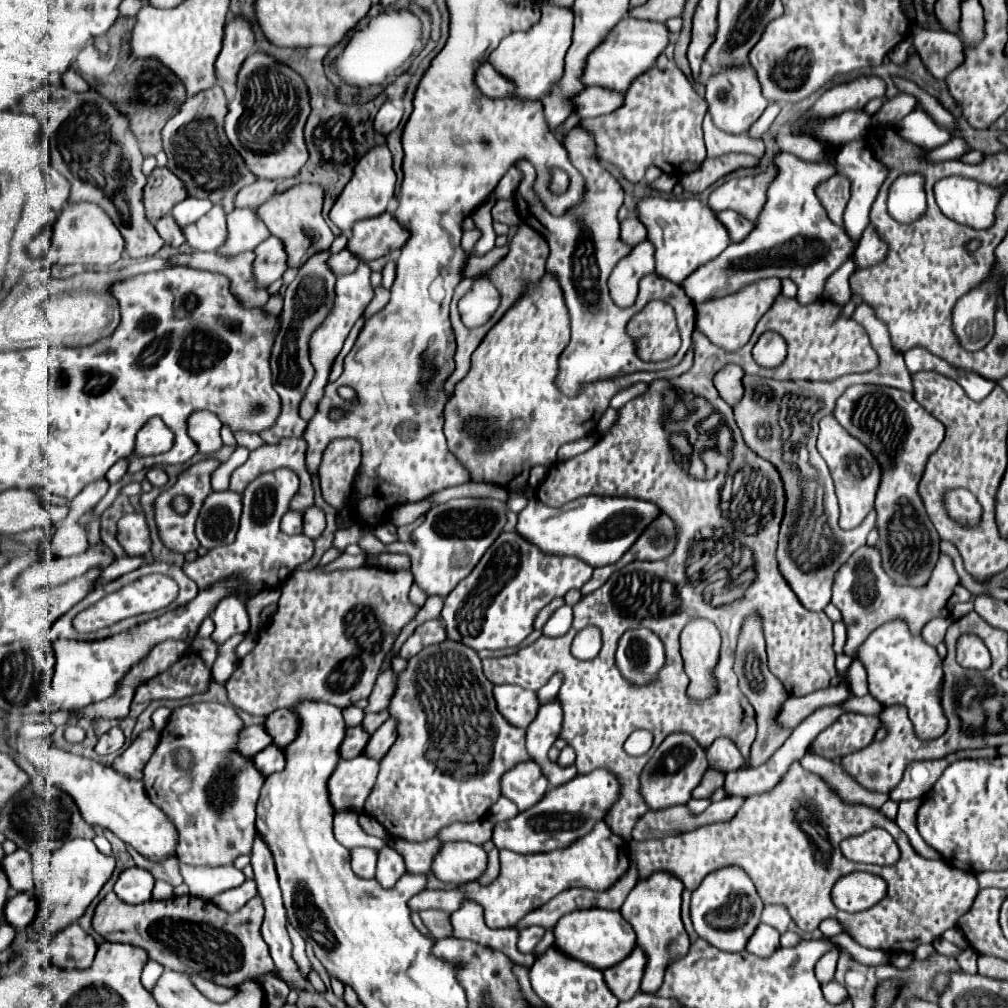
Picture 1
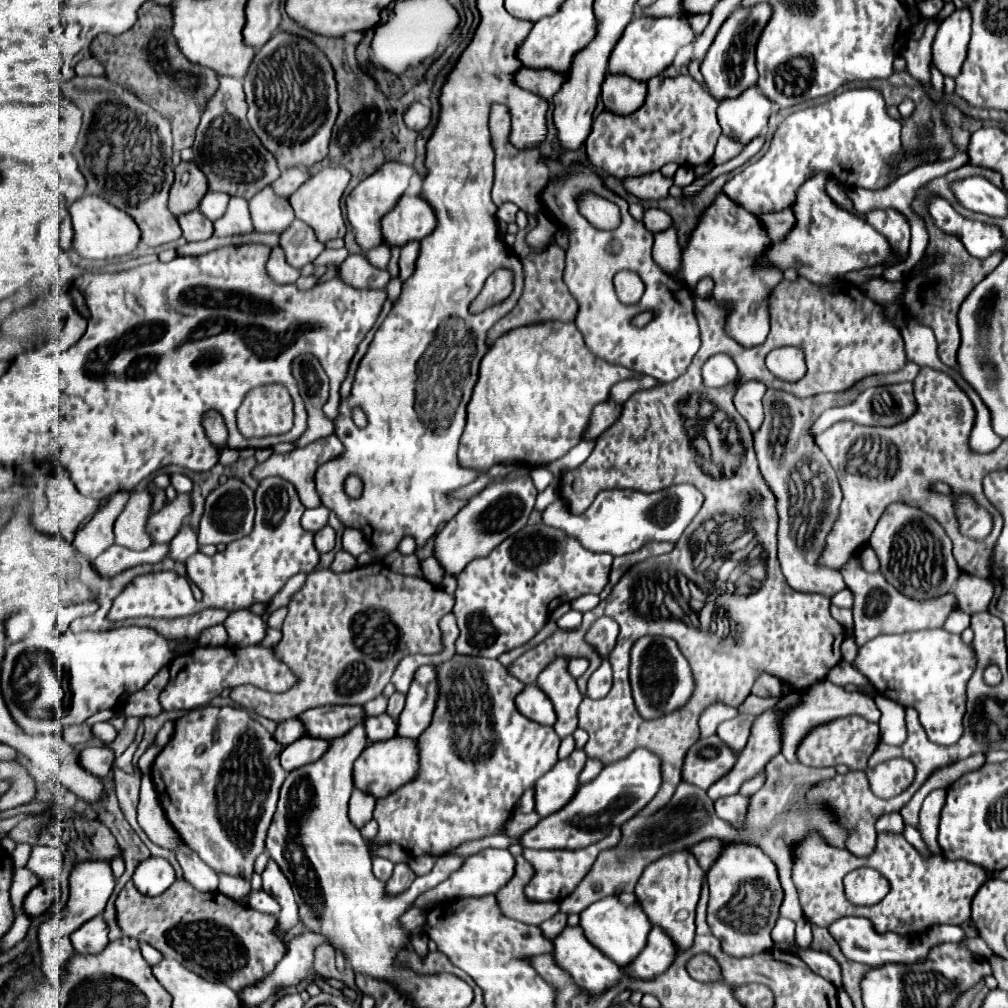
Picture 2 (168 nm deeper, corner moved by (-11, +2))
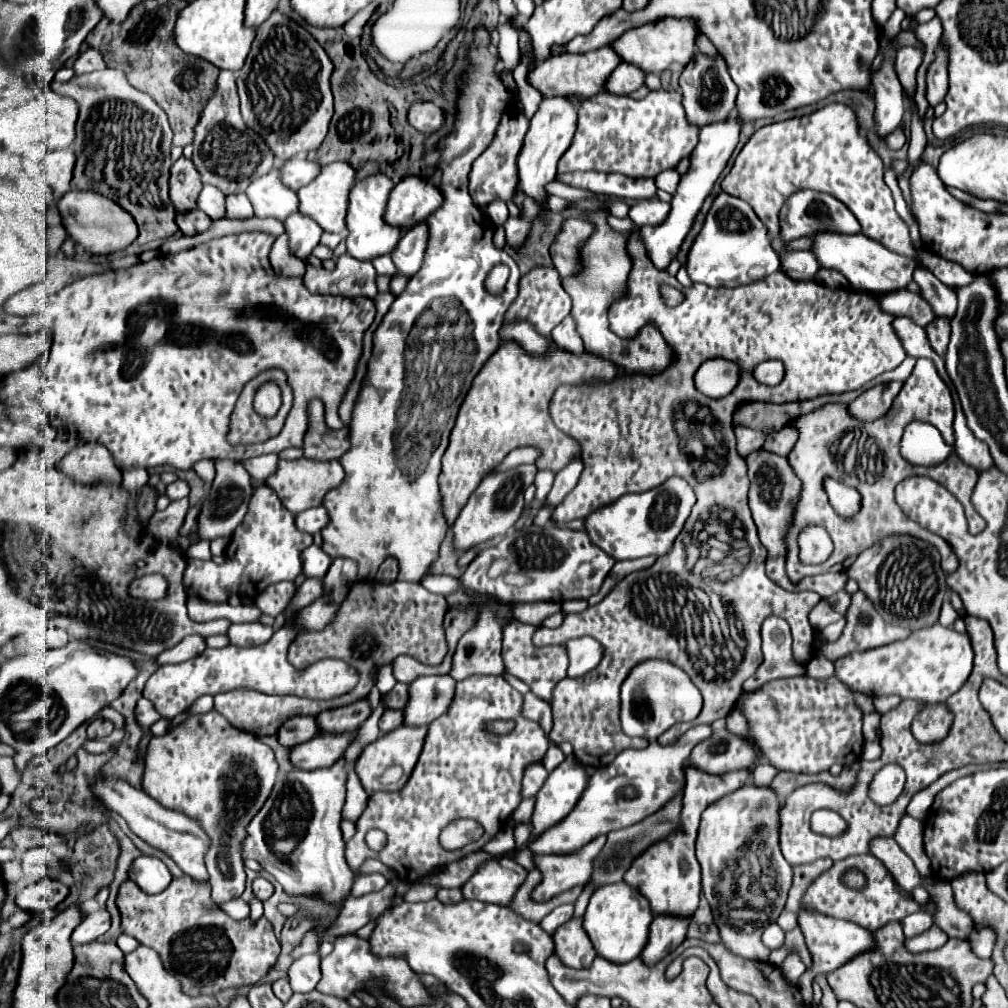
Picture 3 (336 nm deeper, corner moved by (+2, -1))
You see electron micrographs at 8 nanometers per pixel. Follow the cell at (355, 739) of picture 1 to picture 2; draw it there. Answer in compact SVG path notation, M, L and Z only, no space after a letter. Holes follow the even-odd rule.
M380 714L380 716L372 716L368 718L368 724L364 724L366 734L370 740L378 742L378 740L388 740L396 734L396 720L390 718L388 714Z

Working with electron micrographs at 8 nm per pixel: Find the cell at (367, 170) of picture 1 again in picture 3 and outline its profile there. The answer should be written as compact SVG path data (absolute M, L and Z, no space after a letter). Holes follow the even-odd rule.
M377 171L377 173L371 173L371 175L359 179L349 191L349 209L347 209L347 217L345 217L347 231L349 231L347 253L359 261L373 261L375 257L389 255L399 241L399 237L395 237L397 235L395 229L383 221L385 205L387 205L393 185L395 183L389 175L385 175L383 171Z

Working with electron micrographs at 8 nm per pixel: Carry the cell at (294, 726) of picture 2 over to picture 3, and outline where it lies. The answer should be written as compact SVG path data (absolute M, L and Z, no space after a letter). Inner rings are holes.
M291 717L277 731L277 739L281 745L293 747L315 737L317 733L319 733L319 727L315 723L315 717Z

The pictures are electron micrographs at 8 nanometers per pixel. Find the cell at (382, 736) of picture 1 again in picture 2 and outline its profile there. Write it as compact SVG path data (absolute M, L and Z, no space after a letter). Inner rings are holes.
M434 666L418 668L406 696L406 708L398 718L398 736L418 738L432 722L438 698L438 674Z

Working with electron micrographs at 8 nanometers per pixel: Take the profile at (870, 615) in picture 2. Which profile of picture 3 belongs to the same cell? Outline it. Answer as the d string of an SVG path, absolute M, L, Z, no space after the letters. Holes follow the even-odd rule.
M861 591L851 595L851 605L845 613L845 619L847 625L843 635L835 643L825 643L823 647L823 655L831 661L853 651L873 649L897 639L907 639L911 635L907 629L883 623L883 617L875 611L875 605L865 595L861 595Z

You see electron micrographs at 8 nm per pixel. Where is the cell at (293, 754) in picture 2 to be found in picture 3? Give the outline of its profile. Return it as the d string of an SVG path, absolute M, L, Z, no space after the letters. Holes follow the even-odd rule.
M321 733L315 739L309 739L307 743L299 743L299 747L293 747L289 751L289 761L293 767L307 771L329 767L345 753L353 737L355 733Z

